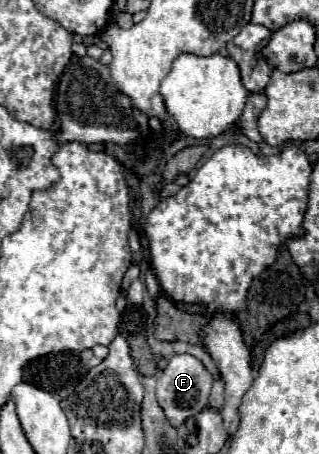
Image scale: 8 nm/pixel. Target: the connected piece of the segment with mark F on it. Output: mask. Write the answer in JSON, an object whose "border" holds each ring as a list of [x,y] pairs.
{"border":[[[181,353],[169,361],[161,379],[157,381],[157,399],[159,399],[159,405],[163,407],[167,419],[173,423],[173,427],[179,427],[189,415],[195,415],[197,411],[201,411],[207,405],[211,383],[213,383],[211,373],[205,369],[205,365],[195,355]]]}

